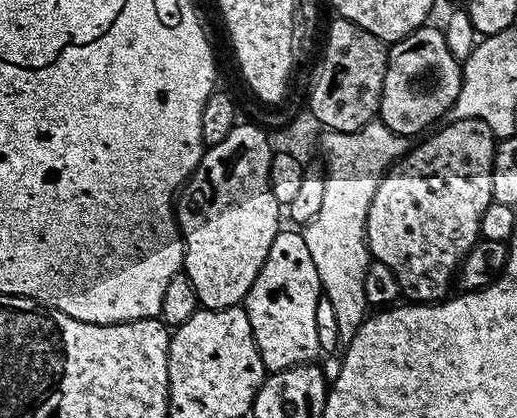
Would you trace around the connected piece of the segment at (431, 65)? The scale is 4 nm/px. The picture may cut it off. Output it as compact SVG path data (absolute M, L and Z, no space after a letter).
M432 24L420 26L405 38L401 38L399 42L391 43L388 51L386 80L382 84L382 96L380 97L379 121L384 122L386 128L390 128L395 134L405 136L420 133L423 135L429 128L435 127L458 98L463 82L461 65L461 62L450 52L450 48L446 48L443 29L436 27L435 30Z

